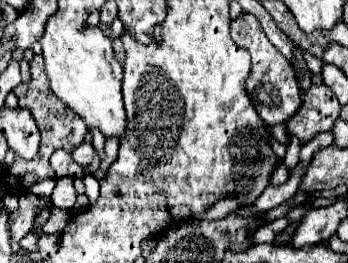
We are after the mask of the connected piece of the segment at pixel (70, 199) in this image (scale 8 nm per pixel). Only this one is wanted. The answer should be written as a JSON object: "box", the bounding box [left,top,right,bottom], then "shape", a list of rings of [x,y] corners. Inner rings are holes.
{"box":[51,176,75,210],"shape":[[[63,176],[63,178],[57,178],[57,184],[55,184],[55,190],[51,194],[51,204],[57,206],[57,208],[65,208],[65,210],[71,210],[75,206],[75,188],[73,188],[73,178],[71,176]]]}

